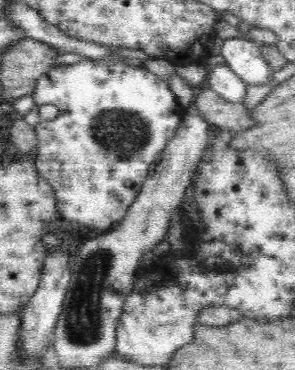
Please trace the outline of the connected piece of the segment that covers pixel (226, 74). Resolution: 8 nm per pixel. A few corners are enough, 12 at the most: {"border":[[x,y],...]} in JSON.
{"border":[[227,64],[209,71],[206,87],[229,103],[245,101],[246,84]]}

